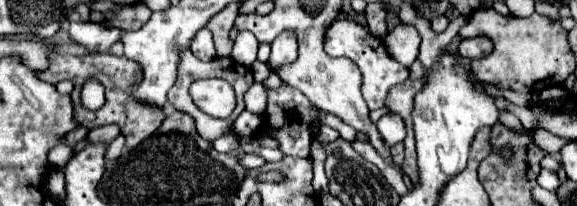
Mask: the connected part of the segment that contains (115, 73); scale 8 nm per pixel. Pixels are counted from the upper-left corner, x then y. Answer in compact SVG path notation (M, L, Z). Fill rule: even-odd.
M53 50L49 54L49 60L51 60L49 70L41 72L39 76L45 82L53 82L53 84L61 82L61 80L71 80L75 84L71 98L75 104L75 116L77 116L81 126L97 128L97 126L105 126L105 124L119 124L123 136L127 138L127 148L137 148L145 138L149 138L163 124L163 120L165 120L163 108L149 106L149 104L143 104L143 102L133 98L133 92L137 90L137 86L143 80L143 70L133 60L129 60L125 56L113 56L113 54L73 56L73 54L65 54L61 50ZM89 78L95 78L105 86L105 104L101 106L101 110L95 110L95 112L87 110L81 104L81 88Z

